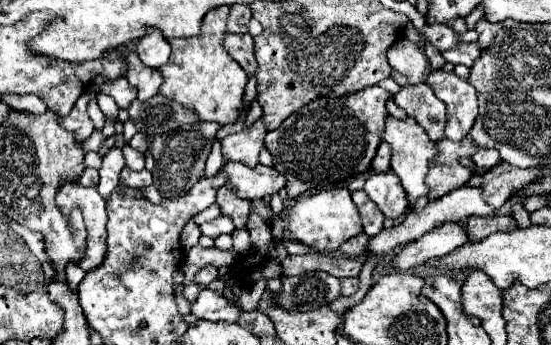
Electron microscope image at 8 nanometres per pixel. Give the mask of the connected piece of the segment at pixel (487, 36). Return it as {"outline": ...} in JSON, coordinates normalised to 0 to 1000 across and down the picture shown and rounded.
{"outline":[[[882,52],[868,58],[864,70],[864,93],[868,93],[868,133],[878,145],[882,133],[893,128],[893,110],[897,99],[911,81],[911,70],[893,70],[893,64],[882,64]]]}

